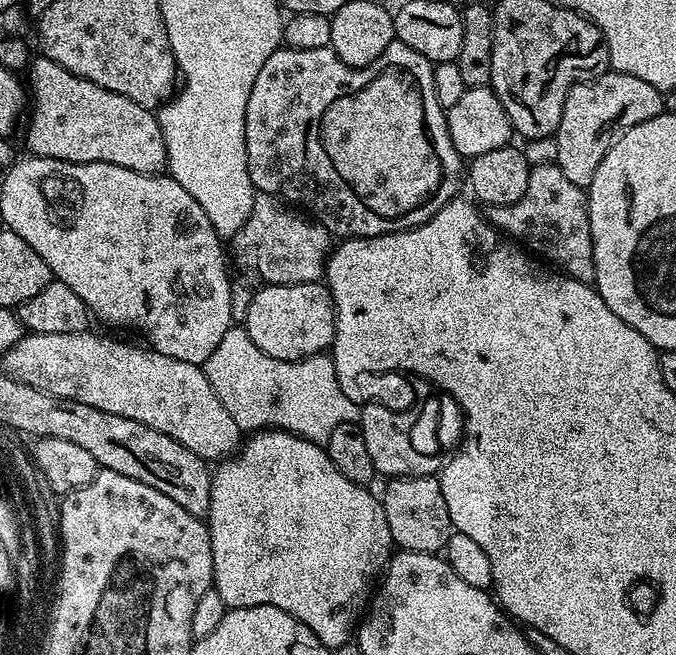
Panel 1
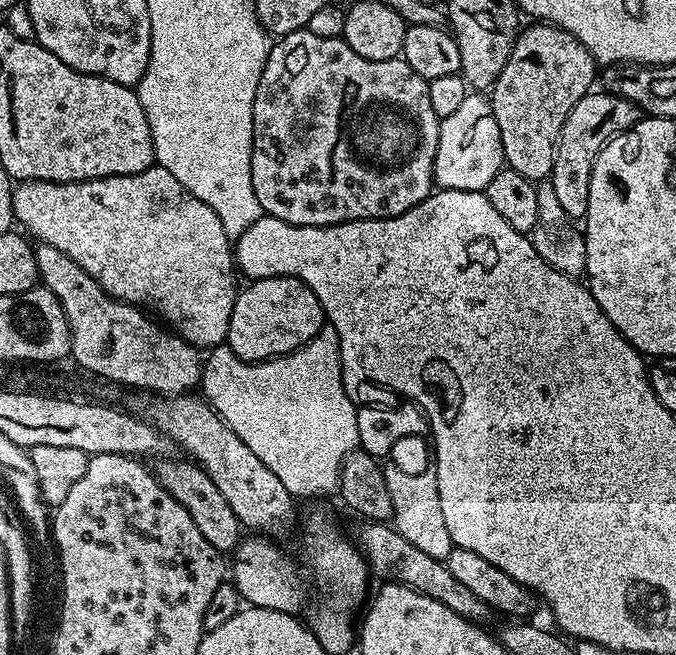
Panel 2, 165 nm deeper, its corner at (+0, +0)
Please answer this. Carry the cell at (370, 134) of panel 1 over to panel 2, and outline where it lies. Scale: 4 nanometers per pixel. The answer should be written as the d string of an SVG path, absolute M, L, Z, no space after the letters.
M307 30L279 37L270 50L270 58L266 58L266 70L262 70L262 78L258 78L258 94L254 94L252 181L261 213L298 226L330 226L347 220L385 220L418 206L418 202L425 200L434 188L432 171L438 150L440 122L430 106L428 81L414 74L403 58L374 62L354 54L354 50L350 50L350 46L339 36L318 38L318 34Z

